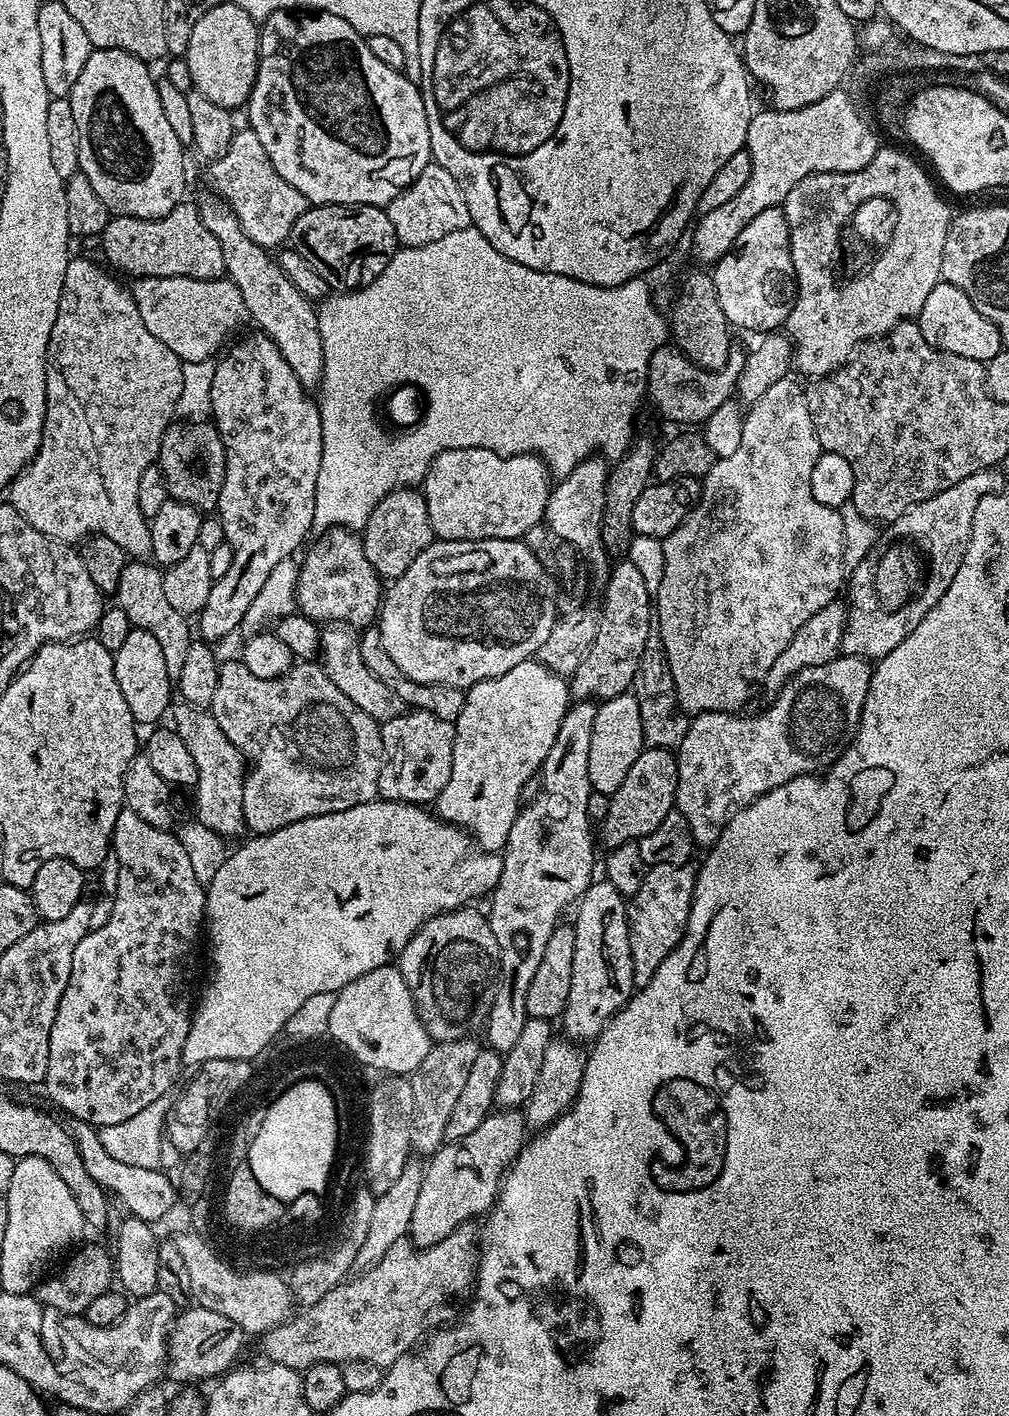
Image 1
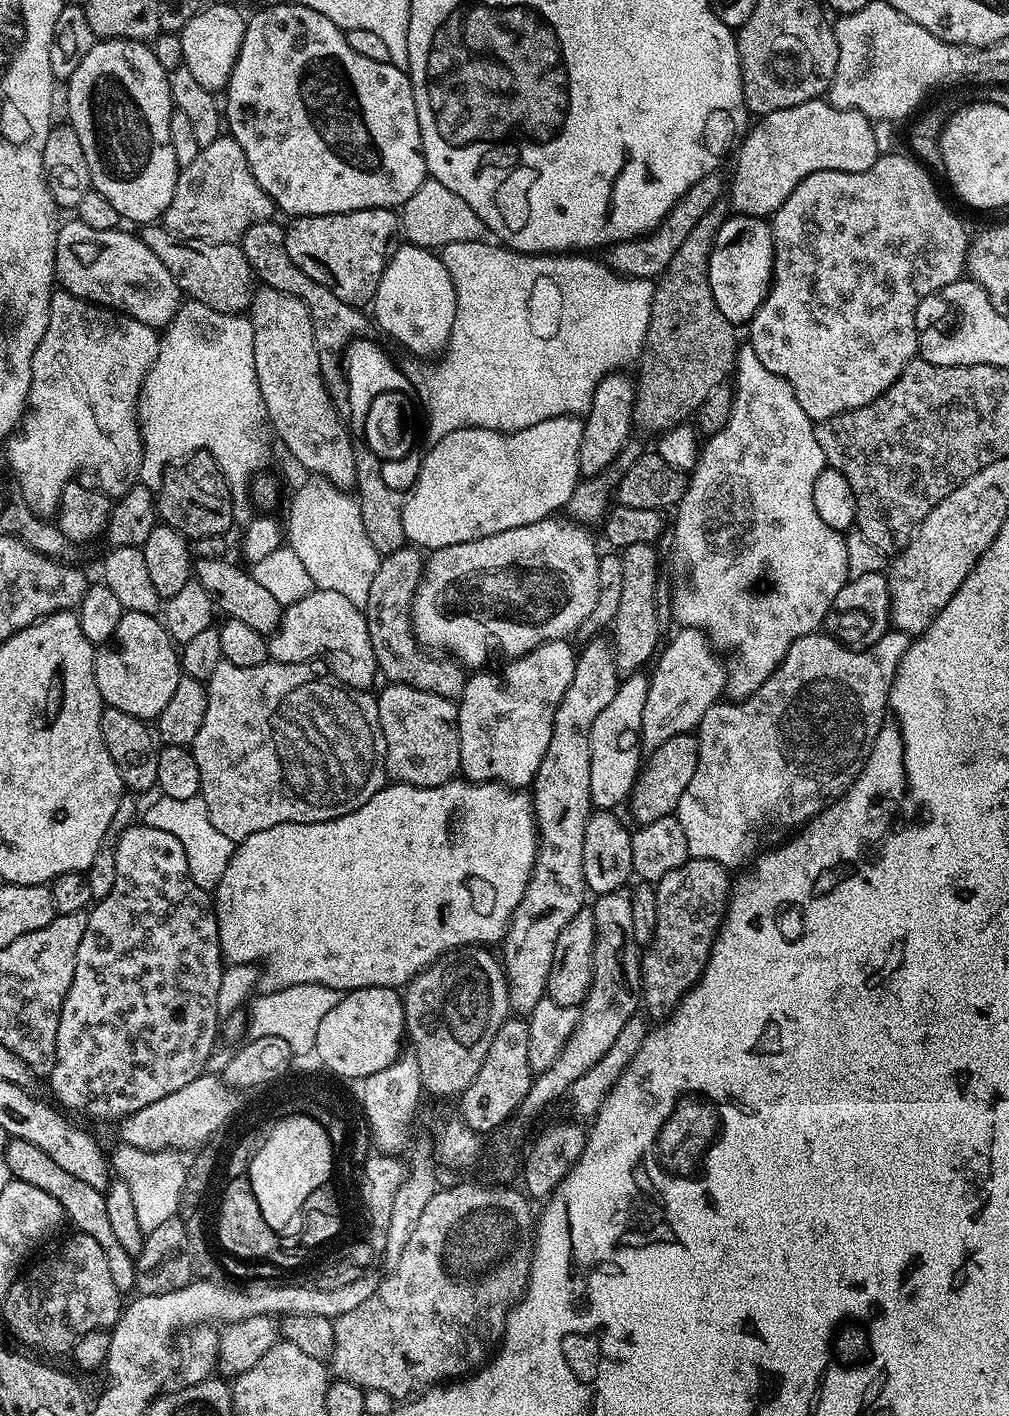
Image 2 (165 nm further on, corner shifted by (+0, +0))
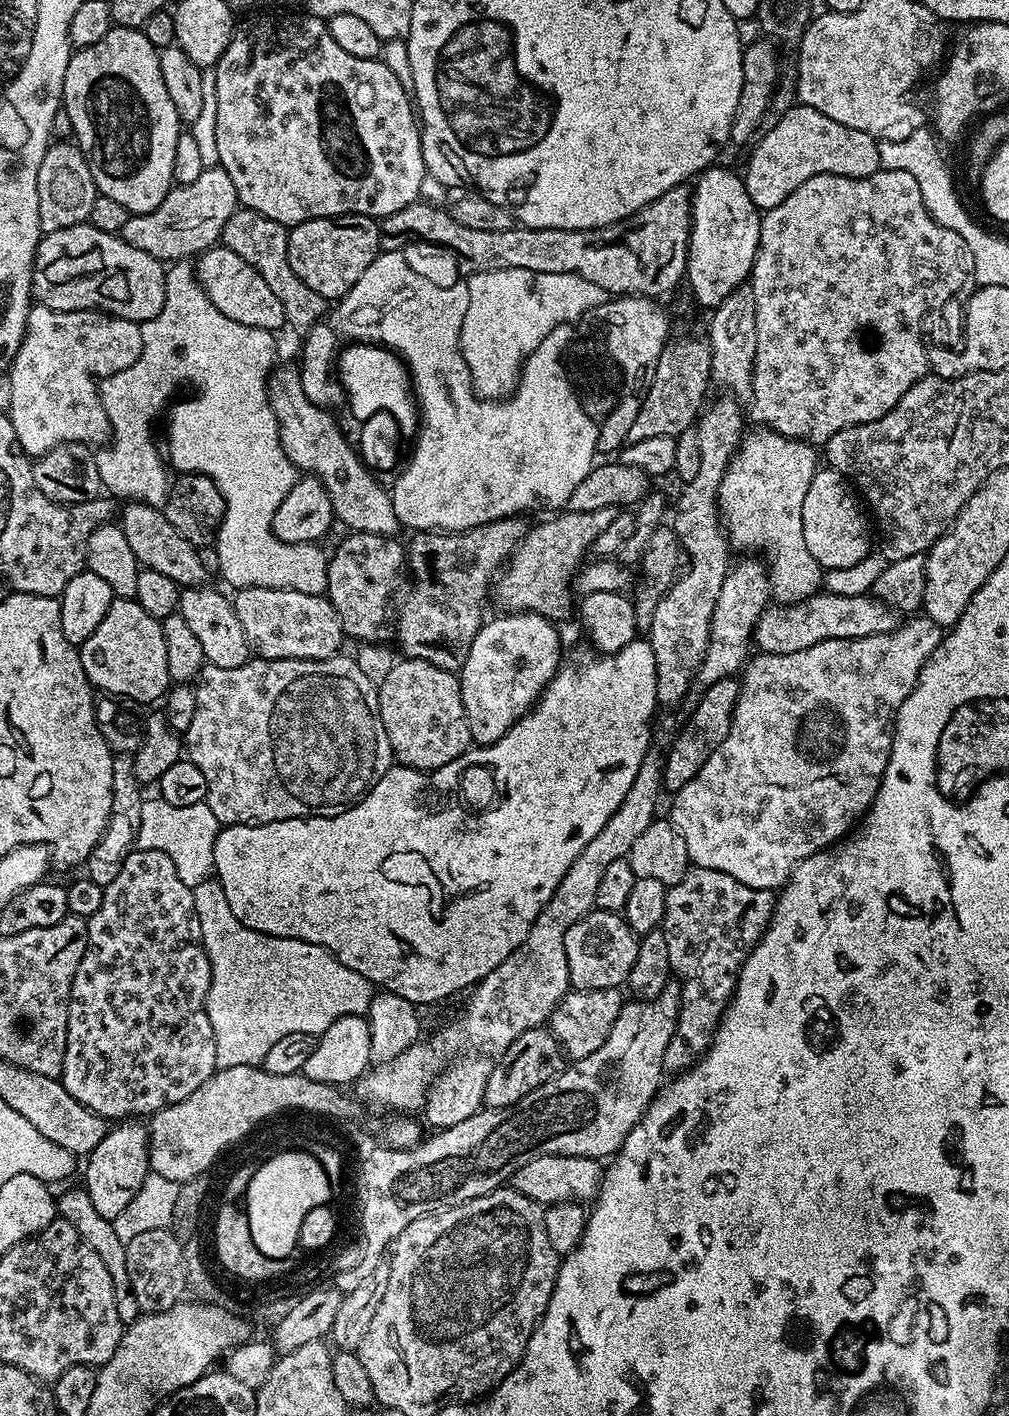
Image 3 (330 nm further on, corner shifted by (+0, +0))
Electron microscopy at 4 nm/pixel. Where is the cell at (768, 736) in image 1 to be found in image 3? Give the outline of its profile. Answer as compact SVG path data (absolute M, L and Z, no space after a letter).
M923 614L913 615L905 620L908 620L905 624L903 621L895 630L886 634L874 634L857 640L827 640L818 642L806 650L798 650L798 654L766 652L753 655L747 661L738 680L740 693L737 696L737 704L733 707L730 732L726 735L726 740L710 754L710 758L698 770L698 774L695 774L686 786L676 790L671 797L673 798L672 813L670 813L672 825L682 834L682 838L686 838L688 859L695 867L730 874L730 878L751 888L779 890L784 887L793 870L802 861L824 848L832 847L855 829L861 817L871 808L880 789L892 749L892 732L896 728L896 712L905 698L914 690L918 682L918 674L922 674L922 666L926 666L930 654L934 654L934 650L946 635L945 629L941 628L938 622L934 622Z

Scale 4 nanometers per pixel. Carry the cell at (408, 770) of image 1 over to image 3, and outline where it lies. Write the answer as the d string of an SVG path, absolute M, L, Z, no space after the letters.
M400 658L376 694L374 708L386 730L397 765L432 774L473 747L457 673L442 670L425 660Z

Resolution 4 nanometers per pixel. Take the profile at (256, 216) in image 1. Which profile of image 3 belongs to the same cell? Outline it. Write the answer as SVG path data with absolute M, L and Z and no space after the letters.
M208 166L194 182L172 187L154 211L129 215L122 235L130 246L138 246L138 250L146 250L146 254L162 262L184 262L199 257L219 241L226 218L230 218L237 207L230 174L219 166Z

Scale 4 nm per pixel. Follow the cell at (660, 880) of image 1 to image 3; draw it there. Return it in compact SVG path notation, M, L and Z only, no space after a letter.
M689 867L682 882L669 887L662 930L666 934L666 946L670 949L672 975L680 986L680 1013L676 1019L676 1036L670 1038L670 1046L666 1046L665 1073L679 1074L684 1069L692 1067L694 1061L703 1056L704 1051L711 1046L712 1036L728 1009L732 991L736 989L740 968L752 953L752 947L768 929L775 908L776 896L773 889L751 888L730 878L730 874L722 874L709 868Z

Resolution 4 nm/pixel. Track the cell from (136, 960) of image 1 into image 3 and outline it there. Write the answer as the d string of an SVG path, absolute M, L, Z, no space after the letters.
M136 848L122 862L122 871L114 882L104 885L102 906L93 916L87 917L88 941L86 954L82 954L82 962L78 966L78 974L74 974L72 1000L68 1004L68 1029L66 1030L66 1054L62 1062L62 1070L58 1077L66 1091L82 1106L86 1106L99 1116L113 1118L132 1118L135 1112L151 1114L166 1106L174 1106L174 1102L182 1102L182 1098L190 1098L202 1082L206 1082L218 1071L216 1067L216 1051L214 1050L214 1030L210 1026L210 1018L206 1010L206 998L210 990L210 962L206 958L204 943L200 941L198 930L198 914L194 914L194 898L192 889L182 882L175 870L174 862L160 850Z

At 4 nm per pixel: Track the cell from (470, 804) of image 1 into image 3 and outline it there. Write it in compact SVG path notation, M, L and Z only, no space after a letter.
M533 612L496 614L493 620L492 617L485 619L480 625L474 638L474 646L470 646L470 654L466 654L466 662L458 673L462 706L466 710L473 745L483 746L498 742L498 738L505 736L539 701L545 686L555 678L557 670L562 666L560 640L562 641L562 636L557 625Z

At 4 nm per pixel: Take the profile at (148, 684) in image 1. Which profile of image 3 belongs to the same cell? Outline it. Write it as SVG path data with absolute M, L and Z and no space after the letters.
M135 598L113 599L106 618L98 622L94 634L79 645L78 651L89 684L109 697L148 704L159 696L161 699L170 687L164 625L146 614Z

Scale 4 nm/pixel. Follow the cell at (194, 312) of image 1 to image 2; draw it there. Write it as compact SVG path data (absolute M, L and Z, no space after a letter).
M69 220L69 224L61 223L56 233L56 284L65 292L89 300L91 304L114 308L151 328L160 330L171 324L180 309L182 293L174 278L170 278L170 270L158 262L158 254L154 254L154 250L150 250L139 235L132 233L131 236L120 228L90 230L90 226L81 220Z

